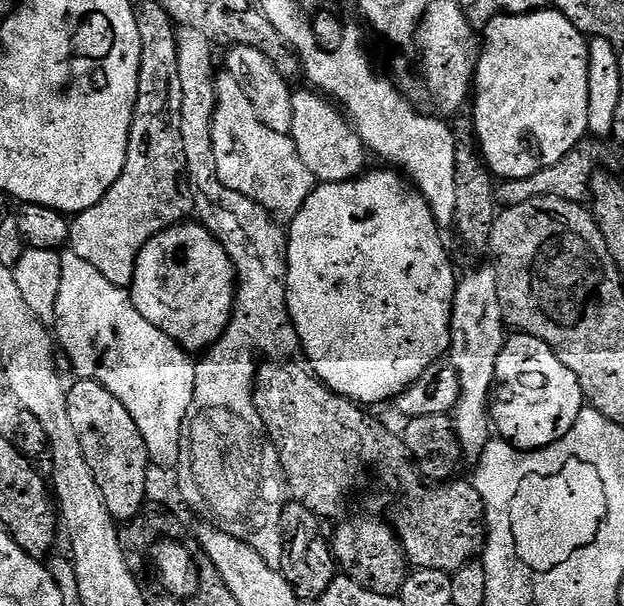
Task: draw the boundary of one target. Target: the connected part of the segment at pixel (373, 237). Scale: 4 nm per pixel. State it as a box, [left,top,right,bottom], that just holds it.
[286,169,460,405]

